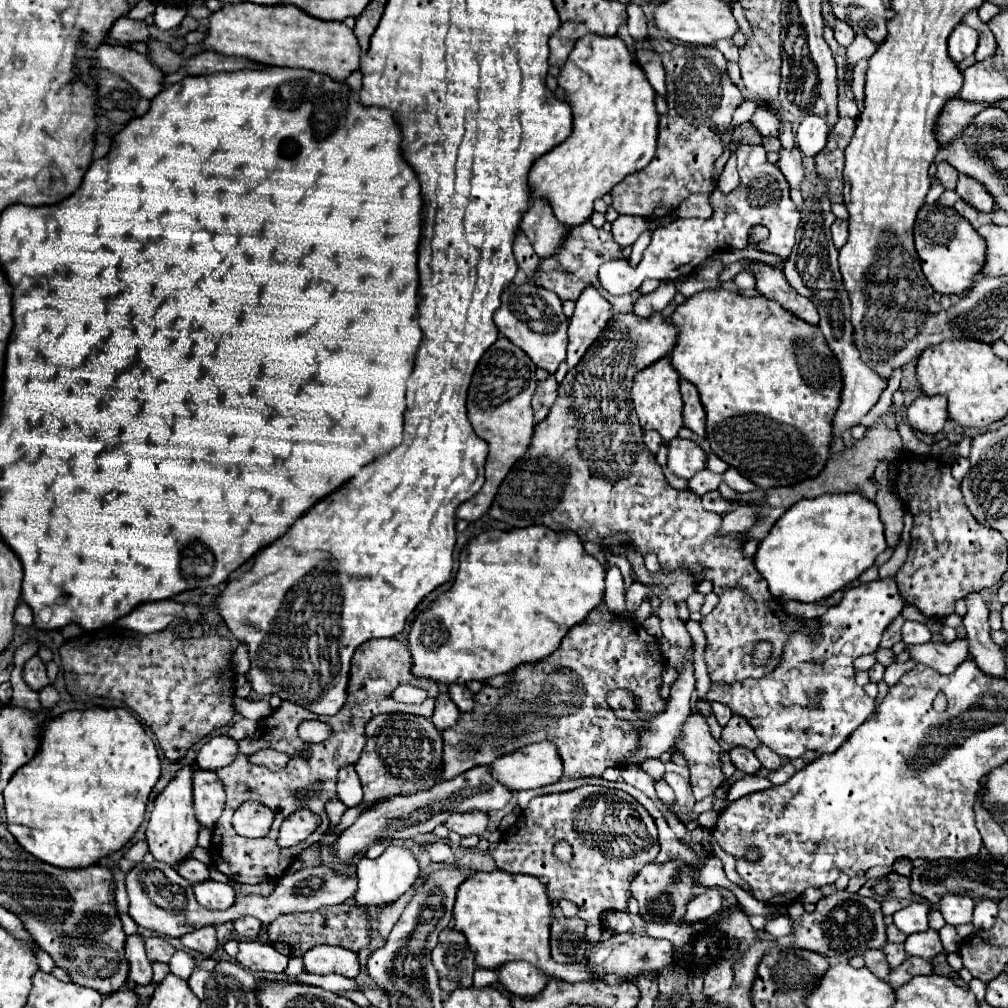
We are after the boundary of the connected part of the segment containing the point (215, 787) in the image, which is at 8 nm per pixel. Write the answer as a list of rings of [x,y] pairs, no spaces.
[[[194,771],[194,809],[200,825],[212,827],[216,819],[220,817],[224,803],[226,803],[226,791],[222,781],[218,779],[216,771]]]

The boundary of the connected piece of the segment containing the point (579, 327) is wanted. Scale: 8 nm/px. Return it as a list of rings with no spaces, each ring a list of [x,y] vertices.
[[[588,285],[576,301],[576,311],[568,327],[568,367],[576,367],[588,347],[602,335],[612,317],[610,301],[604,299],[596,287]]]

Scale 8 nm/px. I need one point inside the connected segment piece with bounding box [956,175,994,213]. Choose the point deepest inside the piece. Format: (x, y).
(969, 189)

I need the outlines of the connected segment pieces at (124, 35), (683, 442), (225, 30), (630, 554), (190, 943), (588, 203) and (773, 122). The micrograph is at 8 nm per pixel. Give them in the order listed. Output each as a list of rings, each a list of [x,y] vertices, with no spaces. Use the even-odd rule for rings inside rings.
[[[120,17],[108,31],[108,39],[118,41],[118,43],[132,43],[132,41],[148,41],[150,35],[148,35],[148,27],[144,25],[144,21]]]
[[[676,437],[668,443],[668,449],[668,469],[682,479],[692,479],[706,467],[706,451],[696,441]]]
[[[224,3],[218,11],[210,13],[208,17],[208,33],[202,45],[210,51],[222,53],[222,55],[234,55],[234,57],[246,57],[256,63],[266,65],[278,65],[278,67],[304,67],[314,69],[318,73],[330,75],[336,81],[344,81],[352,71],[360,69],[360,45],[356,41],[356,35],[352,29],[348,29],[344,23],[328,23],[322,19],[316,19],[304,11],[300,11],[296,5],[268,5],[268,7],[256,7],[256,3]]]
[[[628,547],[626,549],[626,557],[630,561],[630,565],[634,567],[634,575],[636,575],[636,581],[642,583],[644,587],[648,587],[650,591],[668,591],[668,597],[674,601],[674,603],[680,603],[680,601],[686,601],[690,593],[694,593],[694,587],[696,587],[696,581],[692,579],[692,575],[688,571],[672,571],[672,573],[650,573],[646,567],[644,567],[644,557]]]
[[[200,927],[200,931],[190,931],[188,935],[180,937],[180,943],[186,949],[202,953],[202,957],[210,957],[218,947],[214,927]]]
[[[584,35],[576,41],[564,63],[558,85],[566,89],[574,113],[572,135],[542,155],[530,171],[532,197],[546,197],[560,223],[574,227],[584,223],[594,201],[604,197],[626,175],[644,169],[658,143],[656,91],[644,79],[644,71],[618,35]]]
[[[758,105],[755,117],[753,117],[753,125],[763,136],[778,137],[778,135],[780,135],[782,121],[780,121],[780,117],[778,117],[776,113],[772,113],[772,111],[762,114],[765,108],[764,105]]]

